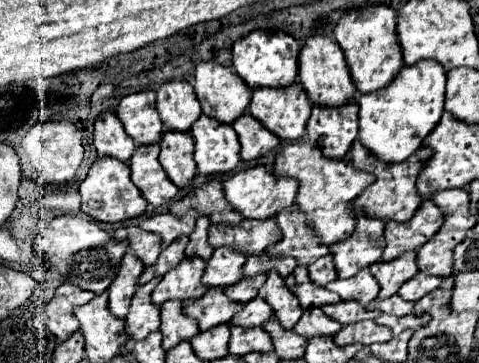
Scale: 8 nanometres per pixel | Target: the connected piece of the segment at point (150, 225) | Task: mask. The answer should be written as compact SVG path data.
M190 211L190 215L184 215L182 219L174 219L170 213L164 213L164 215L156 215L140 223L142 229L152 231L162 237L162 249L166 249L178 237L190 235L194 231L194 225L196 225L194 211Z

